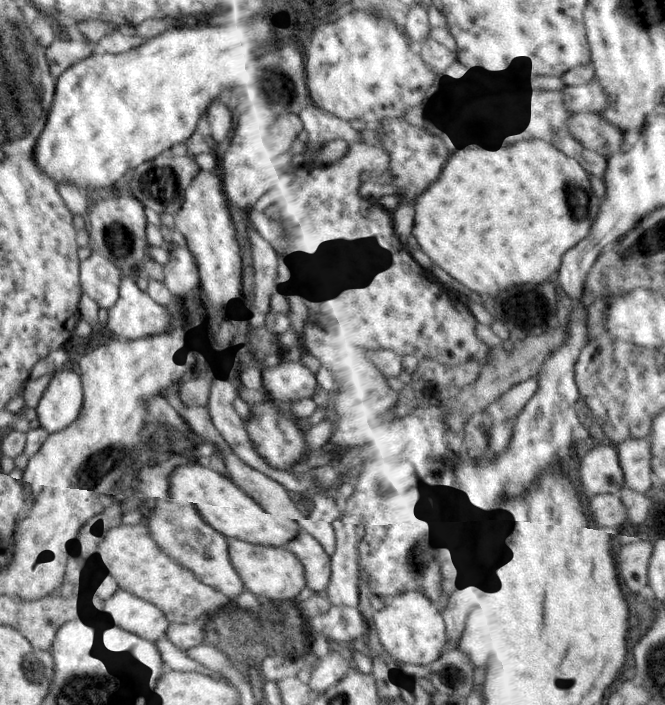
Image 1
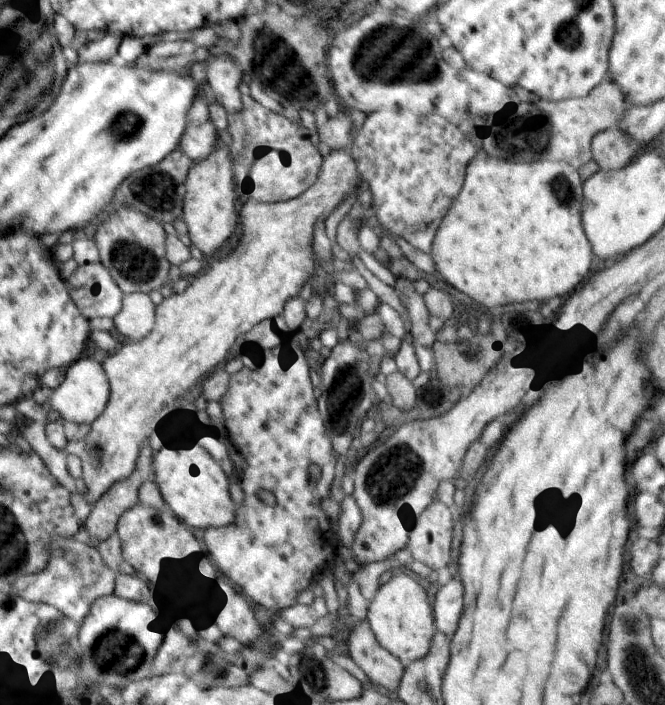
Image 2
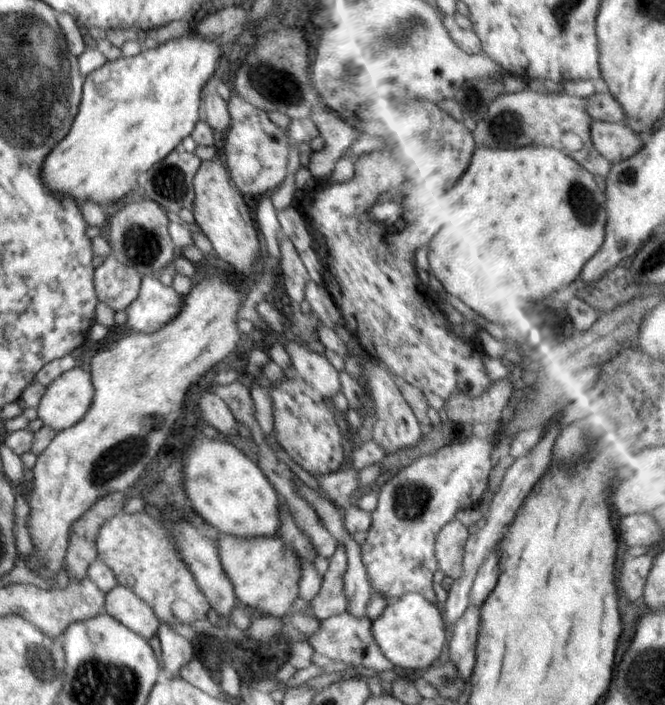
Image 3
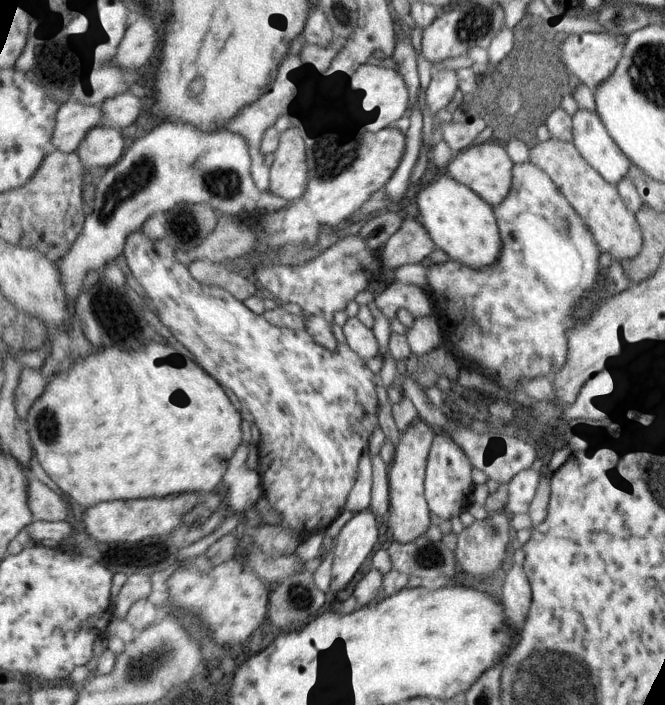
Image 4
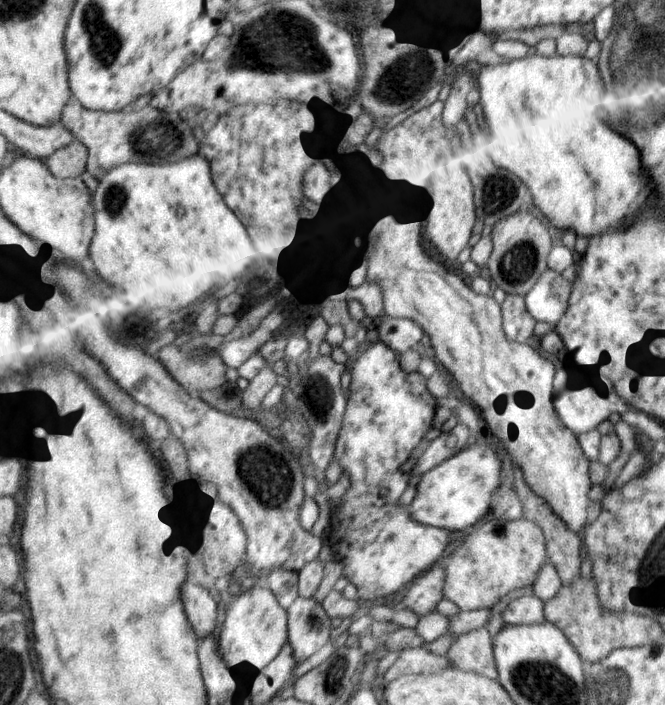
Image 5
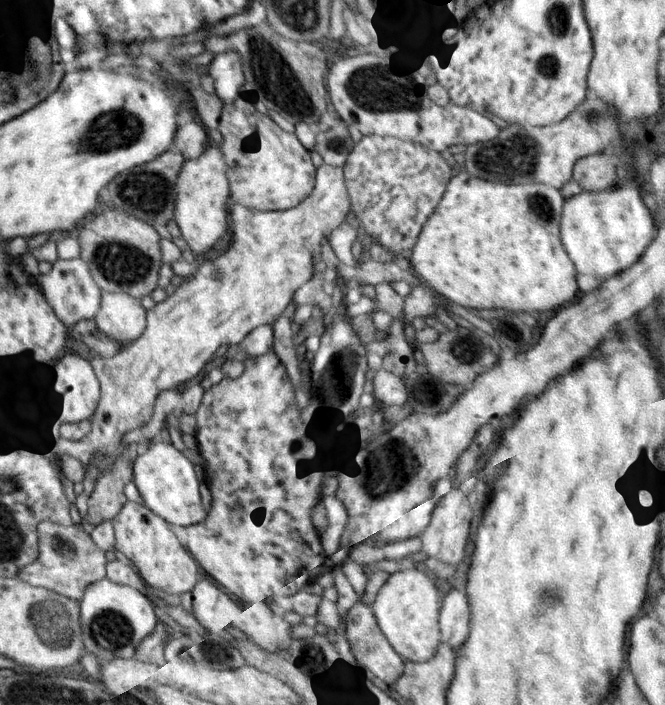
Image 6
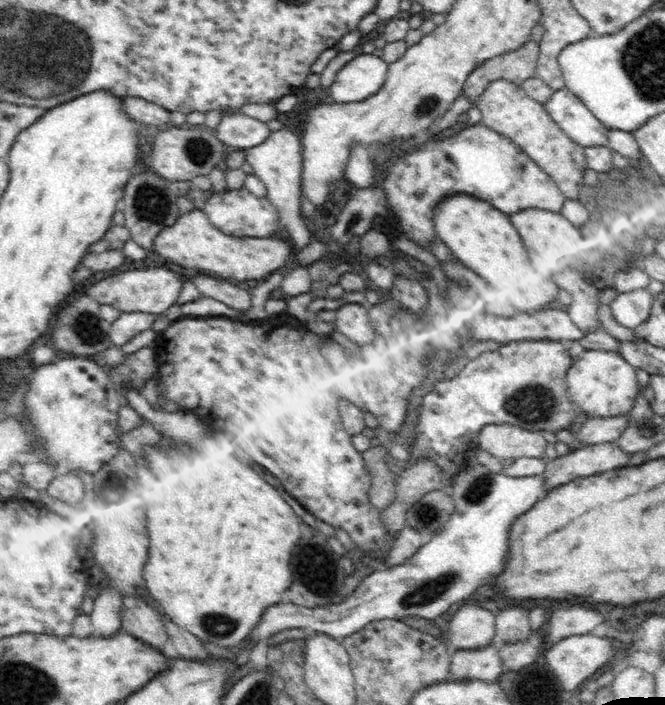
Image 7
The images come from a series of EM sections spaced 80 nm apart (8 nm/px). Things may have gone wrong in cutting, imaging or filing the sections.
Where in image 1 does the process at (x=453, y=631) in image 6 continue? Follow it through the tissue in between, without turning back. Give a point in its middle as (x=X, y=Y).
(x=543, y=431)

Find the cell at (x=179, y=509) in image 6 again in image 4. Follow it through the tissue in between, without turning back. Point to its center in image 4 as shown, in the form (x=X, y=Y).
(x=461, y=223)

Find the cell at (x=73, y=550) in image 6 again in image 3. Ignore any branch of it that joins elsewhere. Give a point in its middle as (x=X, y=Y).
(x=54, y=611)

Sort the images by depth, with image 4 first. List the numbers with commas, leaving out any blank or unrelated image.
4, 7, 1, 3, 5, 2, 6

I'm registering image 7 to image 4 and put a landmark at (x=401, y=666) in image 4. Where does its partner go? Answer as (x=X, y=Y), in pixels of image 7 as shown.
(x=32, y=200)

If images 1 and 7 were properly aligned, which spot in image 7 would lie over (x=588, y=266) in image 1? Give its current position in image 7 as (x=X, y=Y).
(x=279, y=632)

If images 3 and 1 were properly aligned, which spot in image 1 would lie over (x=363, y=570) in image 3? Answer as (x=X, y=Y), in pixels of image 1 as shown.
(x=367, y=562)

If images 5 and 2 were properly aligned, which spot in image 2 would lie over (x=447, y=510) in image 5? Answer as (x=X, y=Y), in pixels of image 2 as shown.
(x=210, y=509)

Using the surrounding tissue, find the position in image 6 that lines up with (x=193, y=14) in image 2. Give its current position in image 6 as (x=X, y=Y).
(x=189, y=15)

